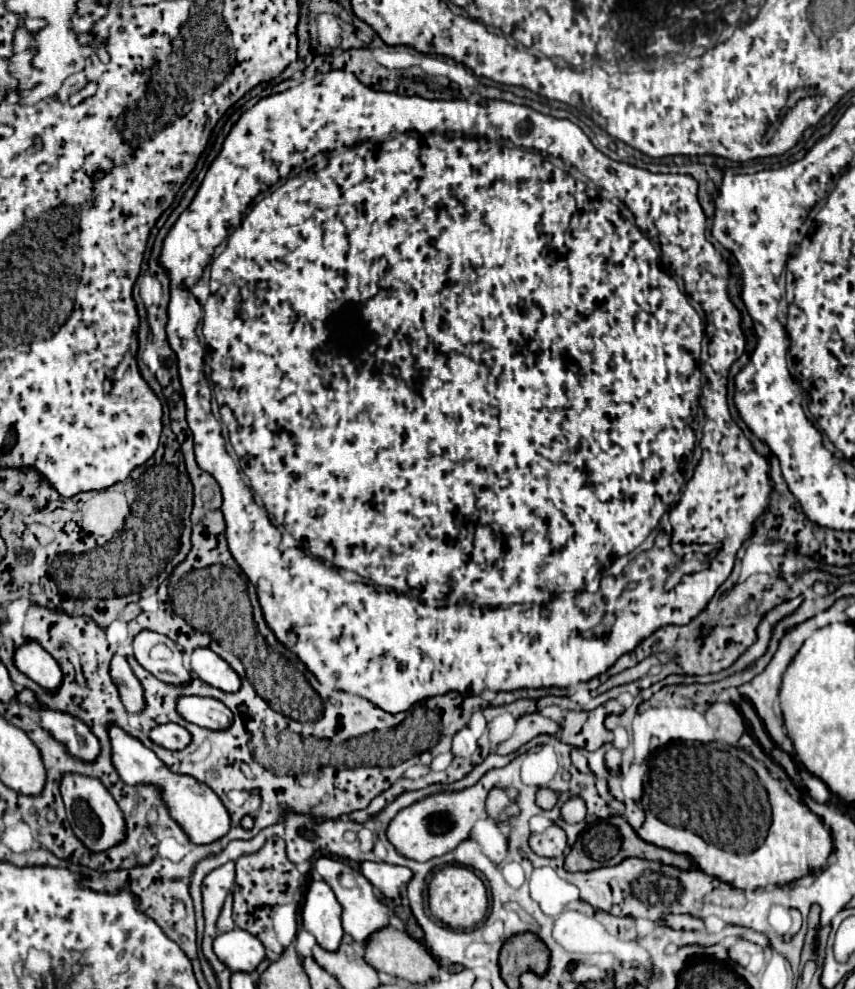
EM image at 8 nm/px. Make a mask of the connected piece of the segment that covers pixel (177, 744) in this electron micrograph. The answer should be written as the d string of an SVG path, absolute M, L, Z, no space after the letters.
M165 723L165 725L157 725L155 729L151 729L151 741L165 749L181 751L191 743L191 735L185 727L177 723Z

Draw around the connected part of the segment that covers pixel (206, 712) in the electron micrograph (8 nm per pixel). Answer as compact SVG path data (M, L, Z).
M181 697L177 701L177 711L189 723L211 731L223 731L233 721L233 713L227 705L213 697Z

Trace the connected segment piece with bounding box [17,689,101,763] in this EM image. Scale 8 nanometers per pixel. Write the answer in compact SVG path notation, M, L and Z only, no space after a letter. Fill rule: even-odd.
M29 689L21 691L17 695L17 701L33 707L41 717L41 727L45 731L49 731L53 739L57 739L61 745L65 745L65 749L75 759L81 759L85 763L93 763L93 759L97 759L97 751L101 751L99 739L77 717L41 707L41 703L35 699L35 695Z

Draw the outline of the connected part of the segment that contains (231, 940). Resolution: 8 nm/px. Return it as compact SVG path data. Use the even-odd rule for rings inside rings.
M233 929L229 933L223 933L215 939L213 943L215 955L233 971L243 971L243 973L253 973L261 961L265 959L265 947L263 943L243 931L243 929Z

